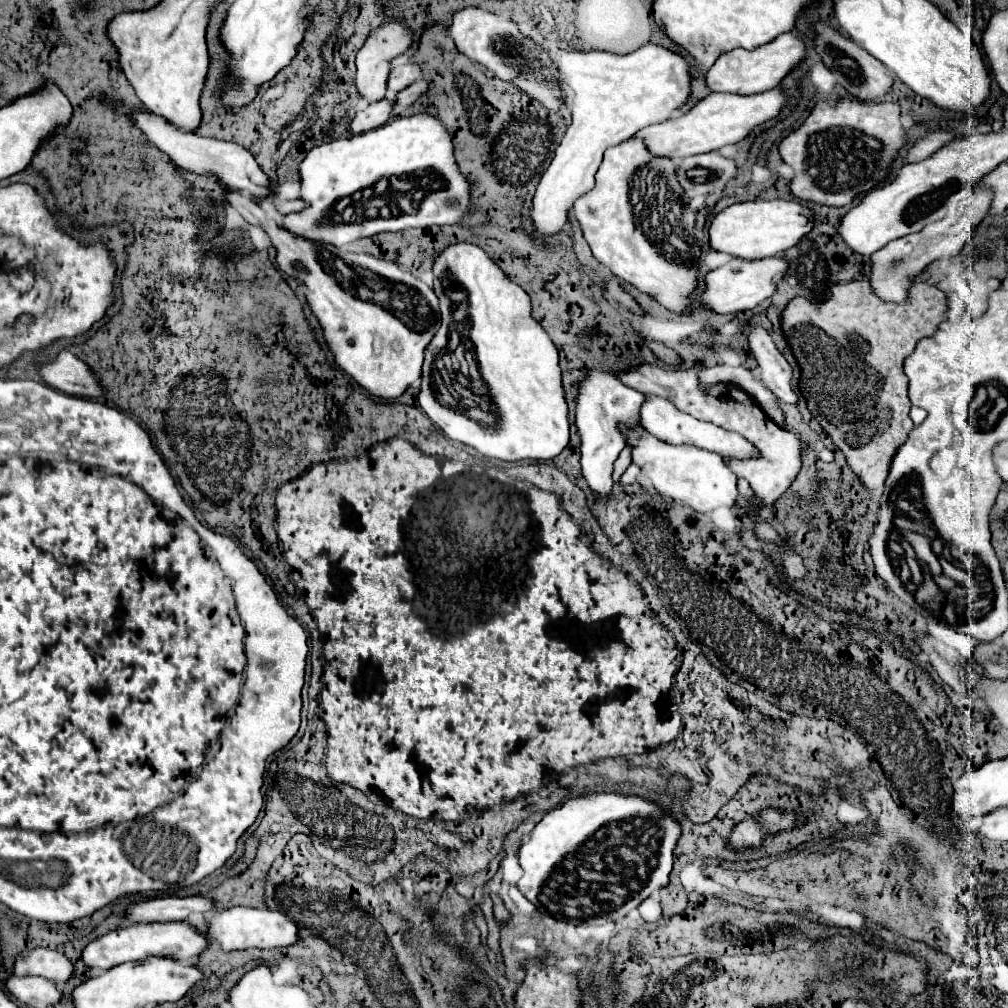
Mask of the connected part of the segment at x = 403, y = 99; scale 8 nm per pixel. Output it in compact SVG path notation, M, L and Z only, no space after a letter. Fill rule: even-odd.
M417 80L409 88L397 94L397 112L395 114L405 114L405 108L409 108L421 94L425 94L429 88L427 80Z

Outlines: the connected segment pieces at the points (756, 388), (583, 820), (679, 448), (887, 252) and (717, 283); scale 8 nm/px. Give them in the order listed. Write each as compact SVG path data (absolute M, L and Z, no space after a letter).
M717 364L713 368L705 368L701 372L699 380L703 384L709 384L709 386L717 384L717 382L725 382L725 384L733 384L733 386L741 388L745 394L749 394L765 410L765 414L771 420L775 420L775 424L785 426L785 414L779 408L775 394L751 370L747 370L743 366L731 368L731 366L725 366L725 364Z
M589 792L549 810L529 832L529 838L517 850L519 866L523 870L523 876L517 880L517 888L531 904L545 910L555 920L593 920L603 916L621 918L669 882L673 850L679 836L681 824L667 808L659 806L651 798L619 792Z
M643 428L625 430L627 444L633 446L633 462L641 468L641 472L651 480L655 490L663 496L669 496L677 502L683 502L697 512L713 512L719 506L733 508L739 498L737 476L731 468L721 460L721 456L713 452L705 452L701 448L689 448L687 444L665 444L643 432Z
M975 188L975 190L977 190L977 206L971 206L961 222L947 216L939 222L925 226L921 232L915 232L915 234L889 242L885 248L877 250L871 256L871 262L873 262L871 284L873 284L873 290L877 292L877 296L881 296L883 300L889 300L889 302L903 300L907 296L907 288L911 286L913 276L919 274L927 264L931 264L933 260L937 260L941 256L953 256L953 254L961 252L963 244L969 240L971 230L987 216L987 210L991 204L991 192L987 188Z
M783 254L763 258L763 260L735 258L733 262L717 268L705 276L705 292L701 294L701 304L719 314L751 310L759 302L771 298L777 292L777 282L783 280L787 270L789 270L789 260Z

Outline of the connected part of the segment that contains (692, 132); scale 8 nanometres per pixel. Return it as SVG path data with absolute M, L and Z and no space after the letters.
M773 88L773 90L761 92L761 94L751 94L751 96L717 92L717 94L709 94L701 102L697 102L683 116L665 120L661 124L651 124L649 128L643 128L637 136L641 136L645 140L647 148L653 154L679 160L685 156L703 154L703 152L711 152L721 146L727 146L727 144L741 142L757 126L777 118L785 106L787 106L787 94L781 88Z

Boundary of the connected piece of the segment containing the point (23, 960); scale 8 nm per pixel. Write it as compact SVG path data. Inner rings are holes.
M35 948L17 956L15 960L17 976L41 976L57 984L65 984L75 974L73 962L61 950Z

